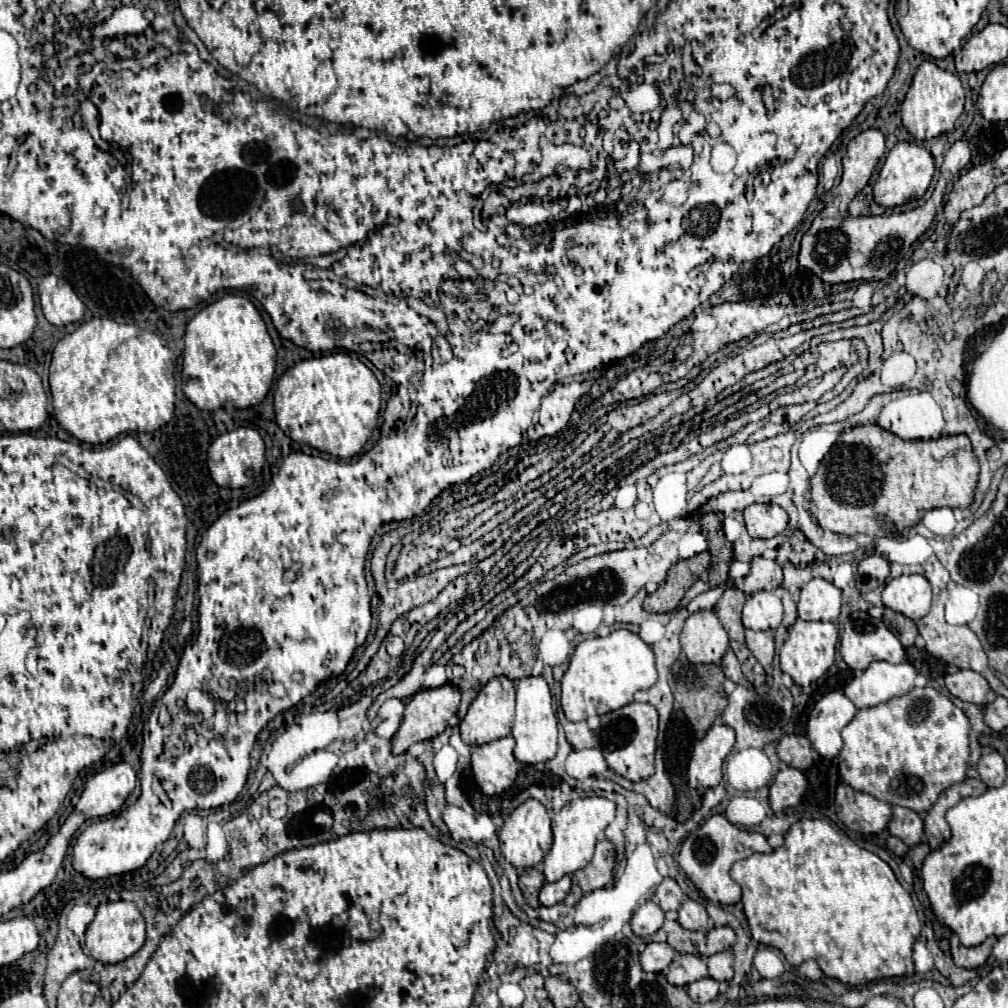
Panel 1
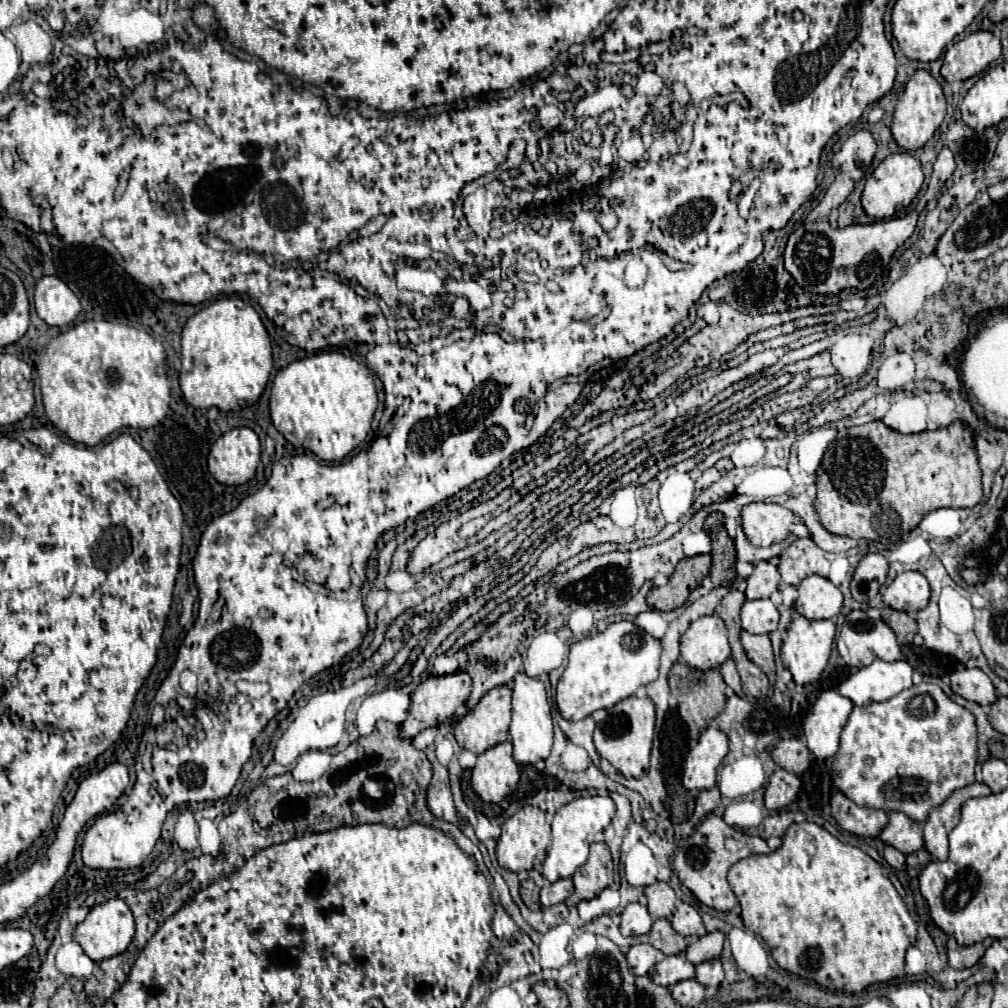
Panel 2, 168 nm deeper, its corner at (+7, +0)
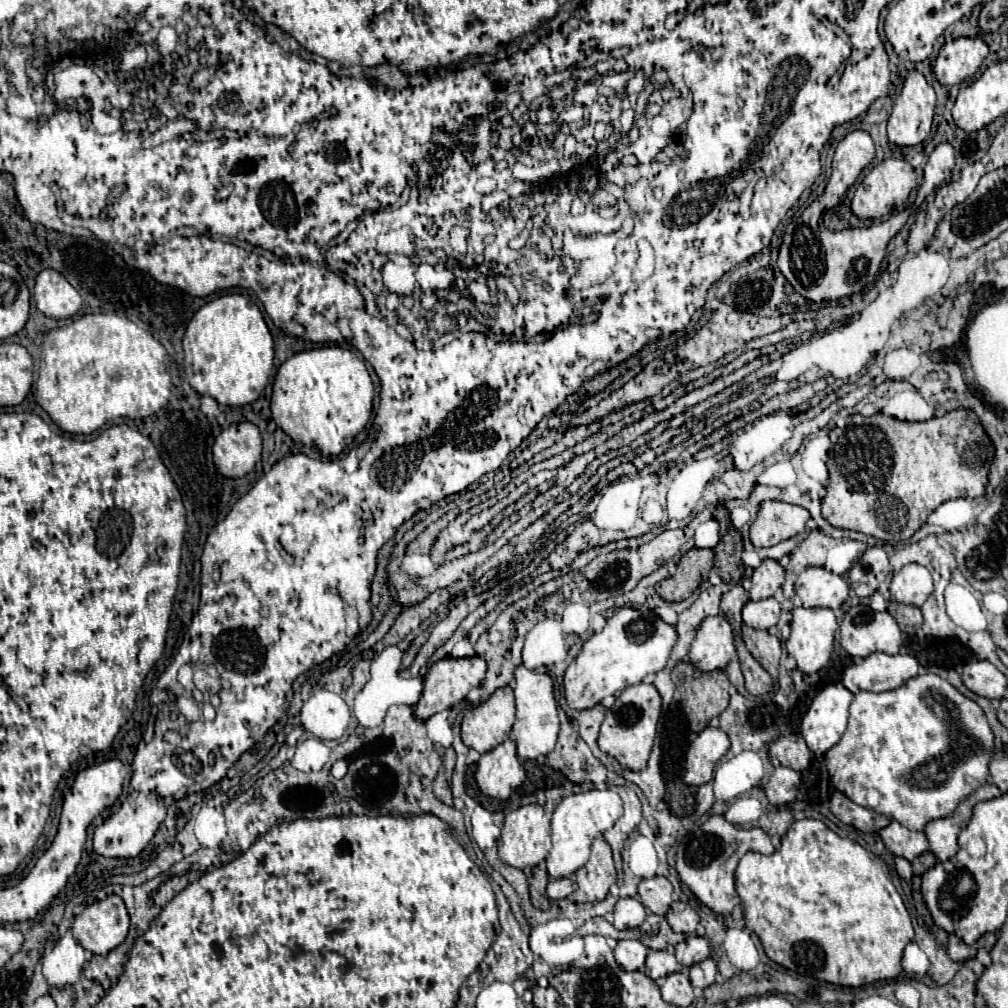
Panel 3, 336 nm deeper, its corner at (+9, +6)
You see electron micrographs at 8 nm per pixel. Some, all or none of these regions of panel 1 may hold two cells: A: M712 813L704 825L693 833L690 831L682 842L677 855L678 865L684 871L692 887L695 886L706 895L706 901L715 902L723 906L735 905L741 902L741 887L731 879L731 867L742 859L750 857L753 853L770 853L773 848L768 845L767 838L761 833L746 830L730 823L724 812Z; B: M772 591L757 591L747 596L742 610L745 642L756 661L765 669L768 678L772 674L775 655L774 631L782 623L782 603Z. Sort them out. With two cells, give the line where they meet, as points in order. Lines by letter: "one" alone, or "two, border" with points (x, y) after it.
A: one
B: two, border (745, 628), (770, 630), (773, 632)

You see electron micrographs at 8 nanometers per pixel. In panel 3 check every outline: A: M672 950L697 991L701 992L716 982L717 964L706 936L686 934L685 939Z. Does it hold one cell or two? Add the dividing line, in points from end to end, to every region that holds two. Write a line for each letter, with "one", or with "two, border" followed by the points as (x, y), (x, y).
A: two, border (712, 957), (703, 958), (695, 962), (688, 971)

